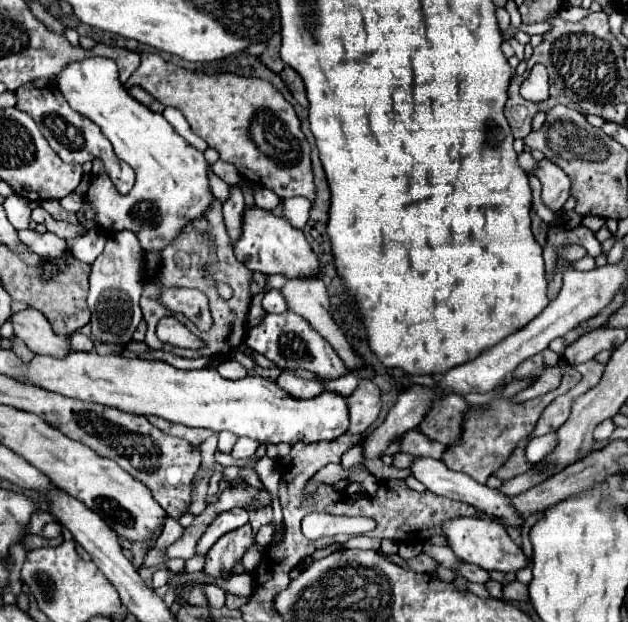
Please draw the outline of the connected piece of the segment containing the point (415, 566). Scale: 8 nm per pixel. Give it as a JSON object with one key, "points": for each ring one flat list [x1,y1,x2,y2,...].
{"points":[[398,554,388,555,388,558,395,564,400,564,402,568,410,568,414,572,434,572,438,568,434,558,430,558,428,554,418,554,414,558,410,558,410,560,402,560]]}

